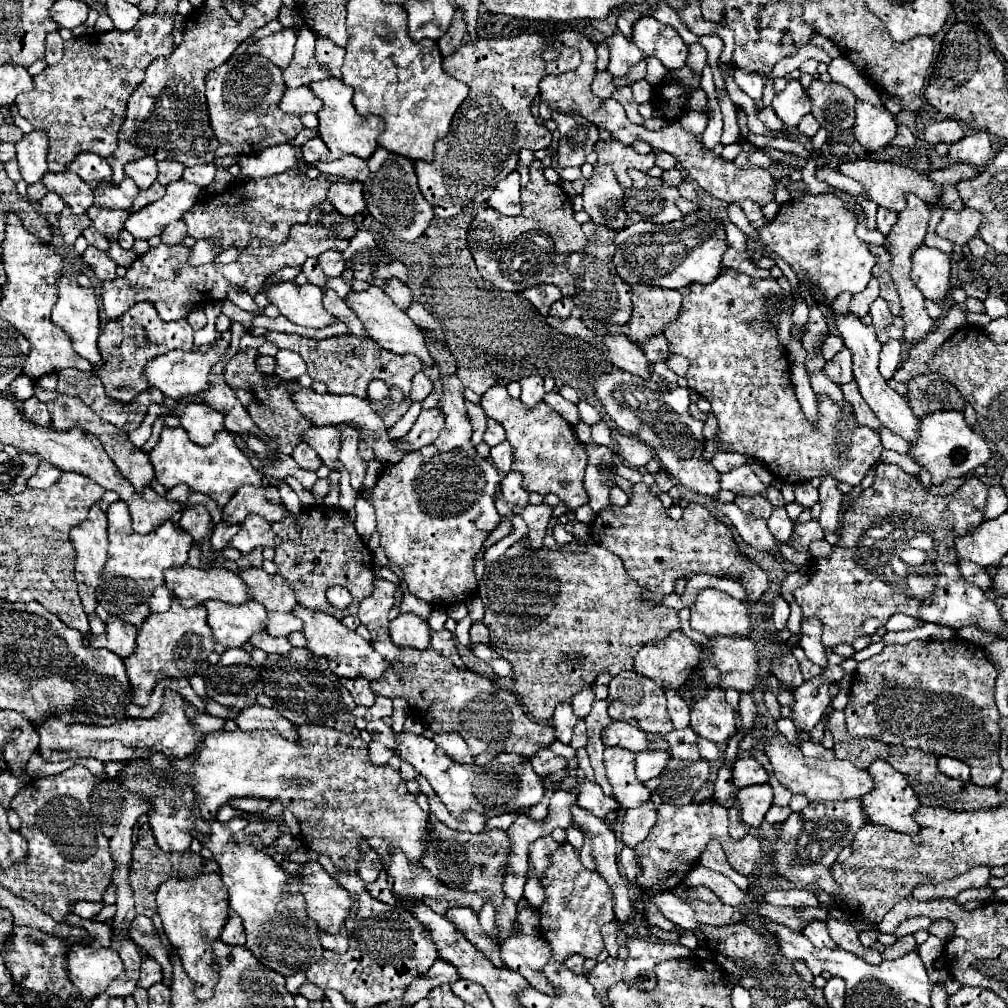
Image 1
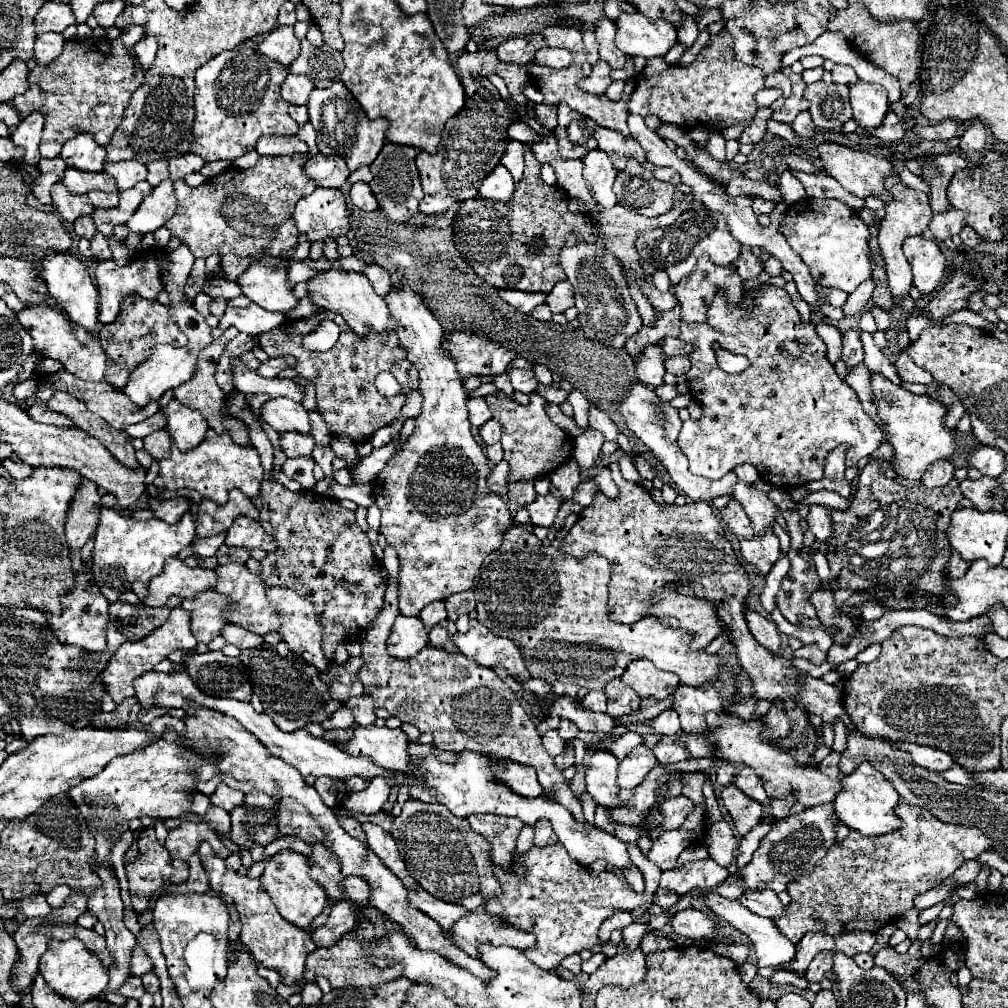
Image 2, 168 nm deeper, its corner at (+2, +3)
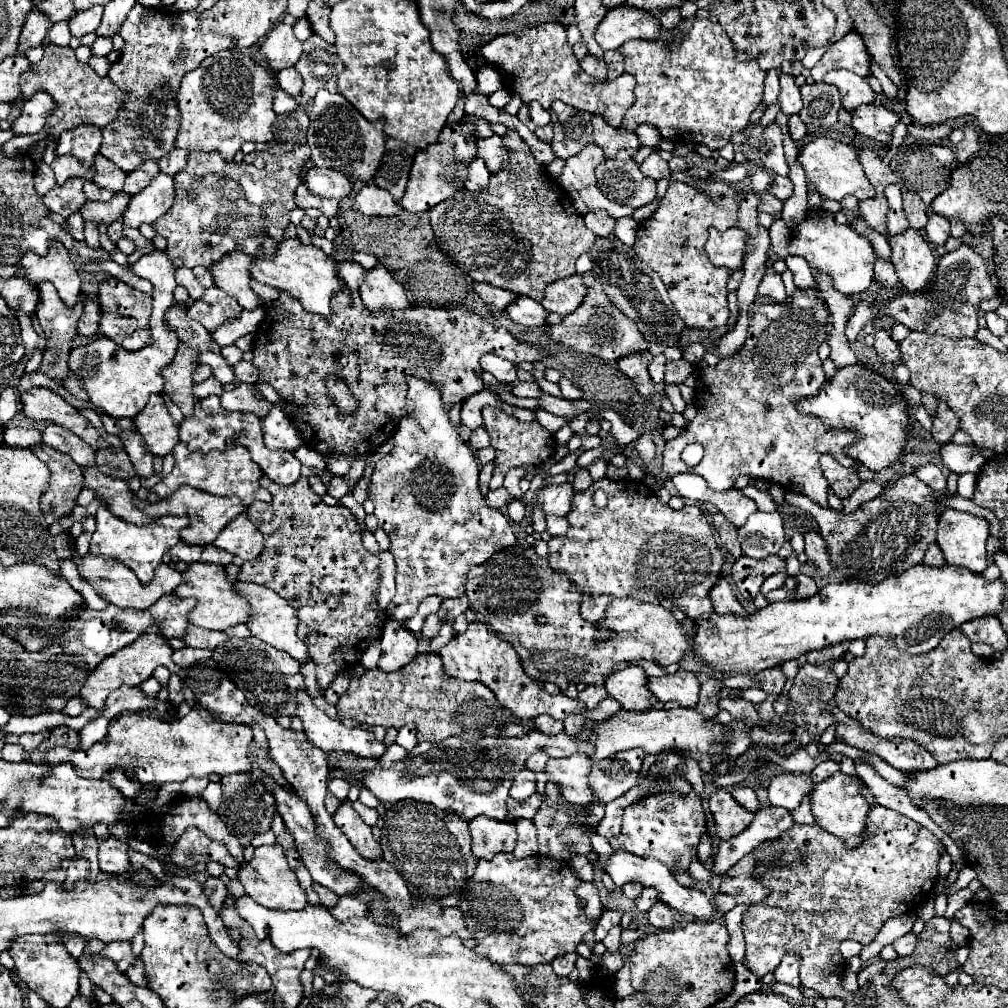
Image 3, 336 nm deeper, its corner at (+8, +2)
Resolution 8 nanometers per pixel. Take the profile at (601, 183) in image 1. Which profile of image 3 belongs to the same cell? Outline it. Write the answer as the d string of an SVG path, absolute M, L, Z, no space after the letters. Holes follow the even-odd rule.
M587 144L577 156L567 158L567 164L557 178L557 182L567 190L567 192L579 192L583 188L595 186L595 168L605 160L603 150L597 144Z

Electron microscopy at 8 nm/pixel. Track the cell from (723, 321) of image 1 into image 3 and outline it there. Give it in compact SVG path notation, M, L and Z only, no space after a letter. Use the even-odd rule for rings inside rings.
M809 290L807 294L797 294L791 298L791 302L775 304L770 297L757 296L749 306L749 332L747 340L741 350L737 350L731 358L719 360L715 368L711 368L705 360L697 362L695 374L697 374L697 394L693 396L693 406L697 408L695 420L691 420L683 432L665 442L663 452L663 472L657 478L653 490L661 488L663 478L671 478L675 472L693 472L705 478L705 482L713 490L729 490L737 476L747 474L755 480L771 480L779 484L783 490L805 494L811 500L819 502L821 506L827 506L827 480L819 468L819 456L823 452L829 452L835 456L835 460L841 466L853 468L857 462L851 460L843 450L847 446L853 446L859 442L859 434L855 430L831 430L829 426L823 426L821 418L815 416L803 416L797 410L799 398L811 398L819 394L819 388L827 384L827 376L823 372L823 360L817 356L817 348L823 340L829 336L829 312L823 302L819 302L819 296ZM687 444L701 444L705 448L705 456L697 466L687 466L681 460L681 452Z

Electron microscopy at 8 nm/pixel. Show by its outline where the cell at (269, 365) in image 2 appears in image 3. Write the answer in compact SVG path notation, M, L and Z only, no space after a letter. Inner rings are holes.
M239 362L237 366L233 366L237 380L247 382L247 384L255 384L259 380L259 370L255 370L255 366L251 362Z

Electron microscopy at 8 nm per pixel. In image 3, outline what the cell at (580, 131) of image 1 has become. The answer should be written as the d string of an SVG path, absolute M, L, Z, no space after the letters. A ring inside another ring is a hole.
M559 100L553 102L553 112L559 120L555 124L555 138L551 142L551 148L559 158L567 160L589 144L593 132L591 114L575 110L573 106L567 106Z

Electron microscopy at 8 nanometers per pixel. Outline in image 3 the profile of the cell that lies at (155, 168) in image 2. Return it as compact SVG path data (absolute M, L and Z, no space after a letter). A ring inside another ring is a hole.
M147 160L147 162L143 162L143 166L141 166L139 170L133 170L133 172L127 174L127 180L125 180L125 188L123 188L123 190L133 196L133 194L141 192L145 186L149 186L149 182L151 182L157 174L159 174L157 162Z

